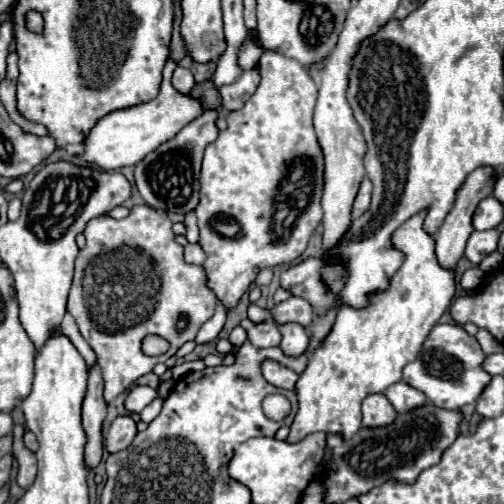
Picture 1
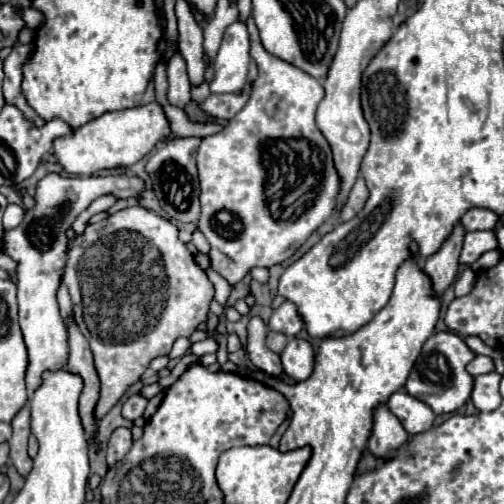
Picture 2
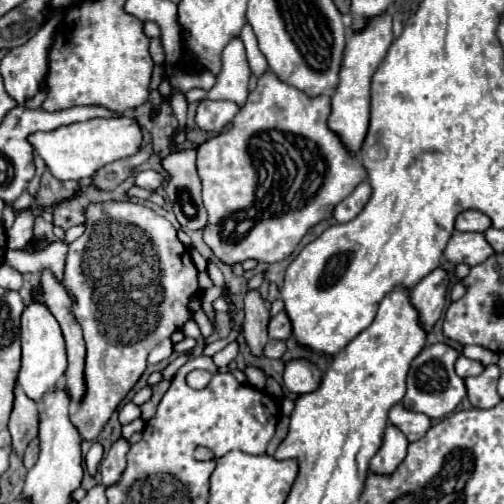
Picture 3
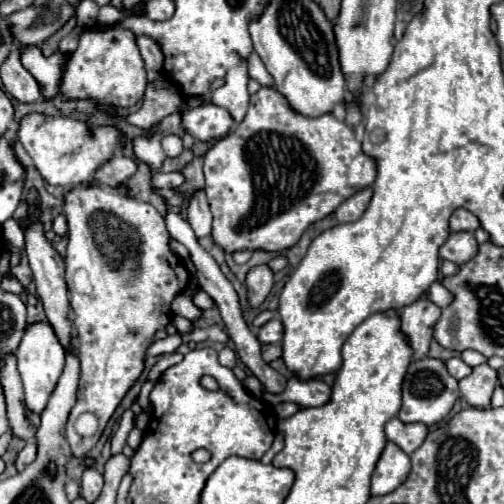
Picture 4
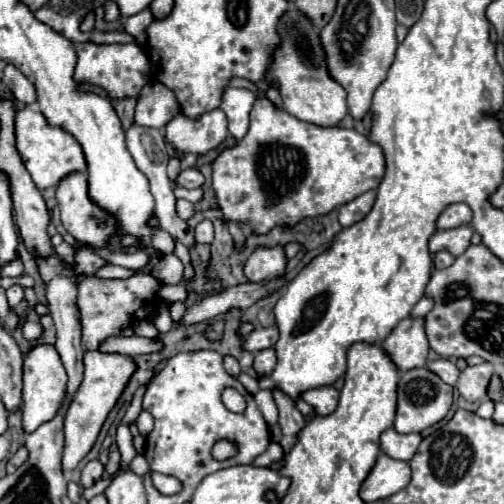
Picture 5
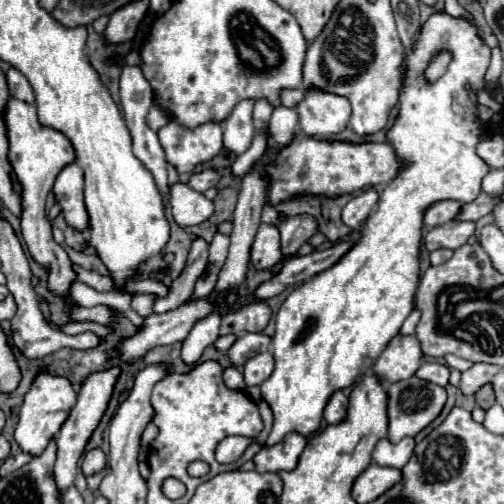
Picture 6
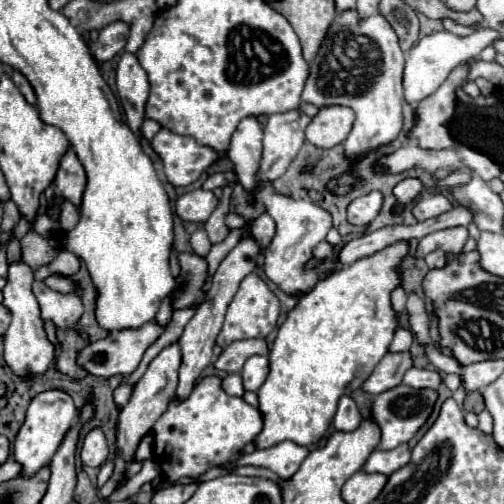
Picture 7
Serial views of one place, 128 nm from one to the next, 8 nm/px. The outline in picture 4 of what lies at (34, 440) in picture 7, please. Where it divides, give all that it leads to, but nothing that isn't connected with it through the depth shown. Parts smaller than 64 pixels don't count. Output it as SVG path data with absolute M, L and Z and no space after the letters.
M38 322L38 324L26 328L26 334L16 350L16 358L18 358L20 376L24 382L26 406L30 412L40 414L46 408L48 398L50 398L52 390L56 388L56 382L64 370L64 346L58 342L58 338L54 336L54 330L48 322Z

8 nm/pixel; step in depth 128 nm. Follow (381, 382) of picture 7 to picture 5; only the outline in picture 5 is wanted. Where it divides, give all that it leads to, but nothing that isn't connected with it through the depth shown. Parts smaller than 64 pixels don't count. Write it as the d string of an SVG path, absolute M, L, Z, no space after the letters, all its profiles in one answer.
M424 318L402 320L382 342L382 350L392 358L400 372L422 368L426 364L426 356L430 350L424 332Z

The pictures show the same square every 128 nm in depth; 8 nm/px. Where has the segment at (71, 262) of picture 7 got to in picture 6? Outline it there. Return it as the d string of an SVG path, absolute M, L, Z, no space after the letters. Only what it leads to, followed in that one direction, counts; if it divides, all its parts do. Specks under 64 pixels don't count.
M72 264L72 270L76 272L76 276L78 276L80 282L92 286L98 292L110 292L114 288L114 284L112 284L112 280L108 276L100 276L100 274L96 274L92 270L86 270L86 268L78 266L78 264Z

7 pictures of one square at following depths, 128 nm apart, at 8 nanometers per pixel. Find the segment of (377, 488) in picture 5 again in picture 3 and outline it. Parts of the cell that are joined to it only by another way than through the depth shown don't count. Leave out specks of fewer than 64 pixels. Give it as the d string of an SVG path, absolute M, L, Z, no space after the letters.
M388 424L384 432L382 448L372 458L370 470L380 476L390 476L404 462L406 448L408 448L408 440L404 440L404 434L396 426Z

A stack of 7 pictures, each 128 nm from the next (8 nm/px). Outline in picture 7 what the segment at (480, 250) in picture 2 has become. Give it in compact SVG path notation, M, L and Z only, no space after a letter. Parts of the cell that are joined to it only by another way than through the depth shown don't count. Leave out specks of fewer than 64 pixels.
M466 226L438 230L438 232L432 232L424 238L420 238L414 256L424 258L426 254L430 254L436 248L440 248L444 252L460 252L462 246L466 244L466 240L468 240L468 228Z

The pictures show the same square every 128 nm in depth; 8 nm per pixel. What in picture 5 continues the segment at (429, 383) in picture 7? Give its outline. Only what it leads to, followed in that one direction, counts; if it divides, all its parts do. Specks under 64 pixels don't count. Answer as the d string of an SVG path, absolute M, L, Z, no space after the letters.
M444 358L426 364L426 368L428 368L430 372L434 372L436 376L440 376L440 378L442 378L446 384L450 384L450 386L454 386L456 380L458 380L458 376L460 376L458 368L456 368L450 360L444 360Z

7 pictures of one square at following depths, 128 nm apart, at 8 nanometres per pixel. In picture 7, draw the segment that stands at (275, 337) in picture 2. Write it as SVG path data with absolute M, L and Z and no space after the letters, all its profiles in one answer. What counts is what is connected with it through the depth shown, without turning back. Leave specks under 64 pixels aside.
M250 356L242 368L242 380L244 380L244 390L252 390L256 392L270 370L270 362L268 356Z

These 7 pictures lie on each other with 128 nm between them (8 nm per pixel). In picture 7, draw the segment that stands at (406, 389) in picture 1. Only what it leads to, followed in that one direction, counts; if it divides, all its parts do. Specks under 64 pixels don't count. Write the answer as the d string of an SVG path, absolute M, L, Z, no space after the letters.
M400 444L394 450L380 450L380 448L376 448L370 454L370 458L366 460L366 464L362 466L362 470L368 472L368 474L384 474L384 476L390 476L392 472L400 470L408 462L410 462L408 444Z

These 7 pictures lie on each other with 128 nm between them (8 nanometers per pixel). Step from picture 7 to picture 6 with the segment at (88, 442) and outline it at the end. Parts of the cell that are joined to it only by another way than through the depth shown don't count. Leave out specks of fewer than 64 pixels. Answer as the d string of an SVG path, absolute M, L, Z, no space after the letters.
M100 448L88 450L88 452L84 454L82 472L84 472L86 476L90 476L90 474L94 474L94 472L100 472L104 466L106 466L106 454L104 454Z

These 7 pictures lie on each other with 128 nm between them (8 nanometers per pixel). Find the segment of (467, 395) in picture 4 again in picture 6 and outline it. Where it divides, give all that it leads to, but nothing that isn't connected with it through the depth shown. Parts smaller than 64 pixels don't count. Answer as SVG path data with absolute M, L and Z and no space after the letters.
M472 364L472 368L462 372L462 382L460 382L462 394L466 394L466 396L476 394L476 390L482 388L484 384L488 384L496 372L500 372L500 366L494 366L494 364Z

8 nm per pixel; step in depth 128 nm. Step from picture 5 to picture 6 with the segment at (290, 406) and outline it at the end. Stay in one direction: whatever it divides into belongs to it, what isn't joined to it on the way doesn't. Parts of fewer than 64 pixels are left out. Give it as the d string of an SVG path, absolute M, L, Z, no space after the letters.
M288 434L280 444L276 446L262 446L260 452L252 458L258 472L280 472L280 470L292 470L298 464L300 452L306 446L306 438L300 434Z

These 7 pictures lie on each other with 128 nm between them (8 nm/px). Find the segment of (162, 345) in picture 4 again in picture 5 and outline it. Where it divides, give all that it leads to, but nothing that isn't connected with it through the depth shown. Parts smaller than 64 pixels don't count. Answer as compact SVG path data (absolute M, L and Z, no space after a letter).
M110 336L104 342L100 342L100 352L104 354L136 356L136 354L150 354L160 350L162 350L162 344L158 340L138 338L138 336Z

